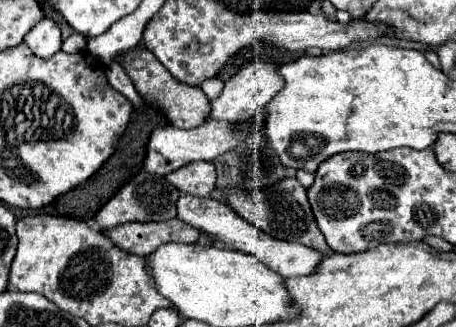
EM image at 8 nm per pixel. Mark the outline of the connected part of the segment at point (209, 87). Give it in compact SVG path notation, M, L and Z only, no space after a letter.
M207 79L207 81L203 81L201 89L205 91L205 95L209 99L217 99L219 93L221 93L221 89L223 89L223 81L219 81L219 79Z

